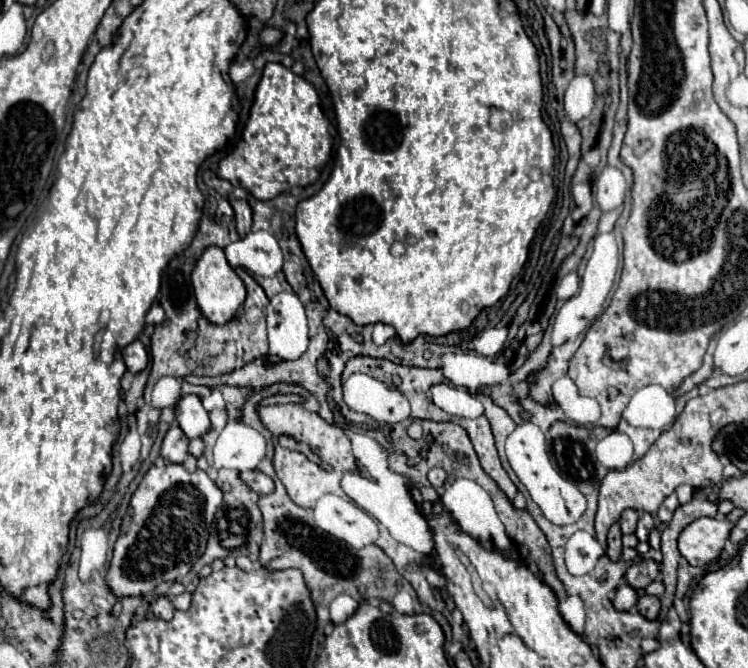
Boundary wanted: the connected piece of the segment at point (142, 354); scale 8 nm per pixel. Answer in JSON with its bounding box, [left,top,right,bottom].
[122,339,148,373]

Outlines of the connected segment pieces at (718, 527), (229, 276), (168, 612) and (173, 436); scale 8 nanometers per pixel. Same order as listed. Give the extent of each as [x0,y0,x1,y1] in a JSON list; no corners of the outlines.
[[678,517,732,565],[191,245,246,325],[152,597,174,621],[160,423,188,463]]

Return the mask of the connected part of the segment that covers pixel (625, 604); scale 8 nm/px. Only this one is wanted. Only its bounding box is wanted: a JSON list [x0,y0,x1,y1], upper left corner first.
[612,585,638,611]

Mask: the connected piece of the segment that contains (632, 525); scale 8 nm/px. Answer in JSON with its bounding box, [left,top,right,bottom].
[620,509,638,533]

